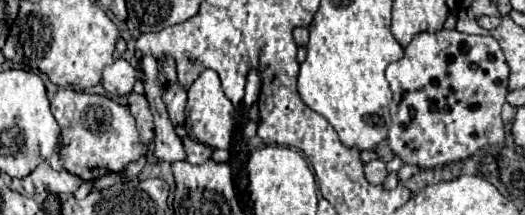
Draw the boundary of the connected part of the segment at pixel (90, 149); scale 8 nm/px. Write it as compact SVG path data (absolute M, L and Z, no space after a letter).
M60 88L50 104L54 118L62 128L60 158L70 174L82 180L96 180L108 172L120 172L126 164L150 154L150 148L140 142L134 118L126 106L120 106L106 96L72 88Z

